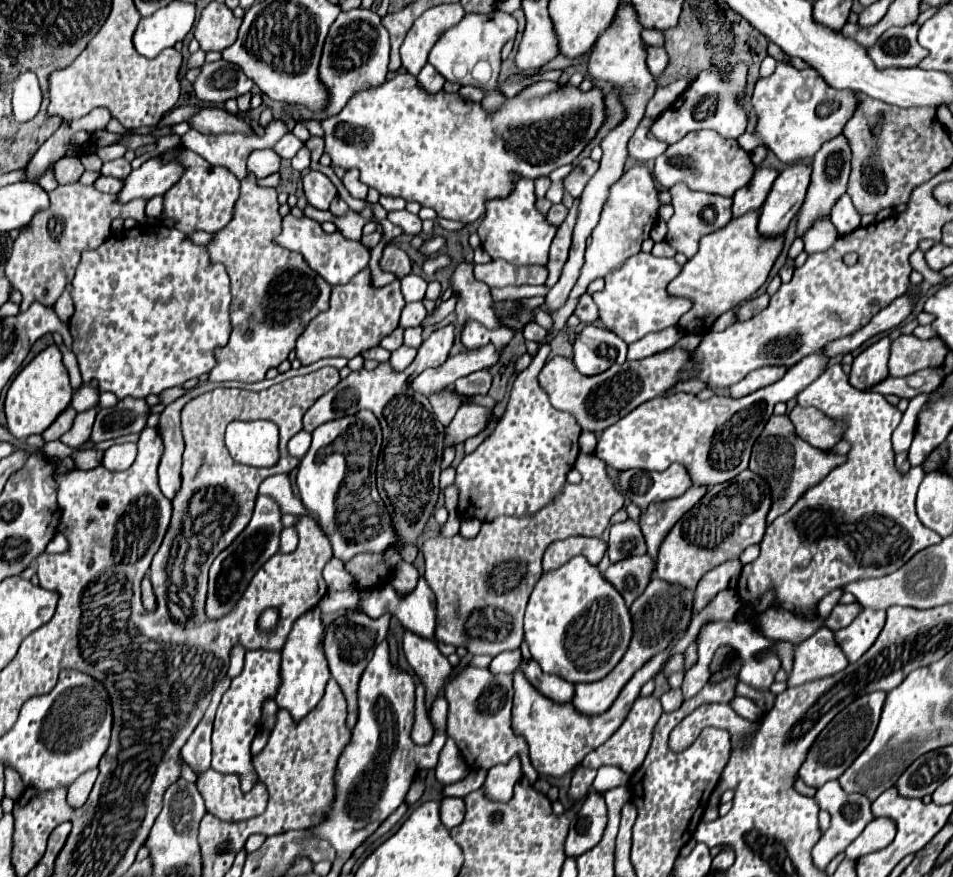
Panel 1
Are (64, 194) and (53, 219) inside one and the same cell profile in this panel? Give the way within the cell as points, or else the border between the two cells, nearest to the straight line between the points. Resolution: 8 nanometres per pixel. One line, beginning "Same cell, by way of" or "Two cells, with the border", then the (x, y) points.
Same cell, by way of (57, 207)

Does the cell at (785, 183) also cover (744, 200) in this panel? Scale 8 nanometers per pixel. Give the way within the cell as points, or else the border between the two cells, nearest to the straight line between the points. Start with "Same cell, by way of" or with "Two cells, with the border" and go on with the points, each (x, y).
Two cells, with the border (760, 210), (763, 208), (779, 173)

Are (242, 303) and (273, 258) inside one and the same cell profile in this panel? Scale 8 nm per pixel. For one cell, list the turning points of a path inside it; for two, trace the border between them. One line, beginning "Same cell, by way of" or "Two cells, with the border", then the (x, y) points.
Same cell, by way of (259, 285)

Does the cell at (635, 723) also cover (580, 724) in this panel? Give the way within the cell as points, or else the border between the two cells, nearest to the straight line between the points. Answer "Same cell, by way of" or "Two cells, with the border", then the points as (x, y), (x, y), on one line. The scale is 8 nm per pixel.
Two cells, with the border (580, 766), (583, 759), (591, 751), (605, 743), (621, 727), (629, 711), (631, 711), (633, 703), (640, 697)

